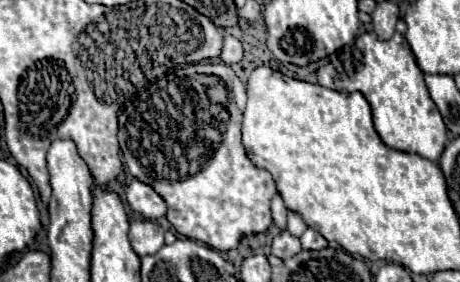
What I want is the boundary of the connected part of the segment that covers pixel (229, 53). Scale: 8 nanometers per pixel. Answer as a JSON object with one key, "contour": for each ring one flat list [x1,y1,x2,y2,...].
{"contour":[[227,35,225,37,225,43,223,43,223,51,221,51,221,59,223,63,227,65,235,65,239,63,243,57,243,47,241,47,241,41,235,39,233,35]]}

